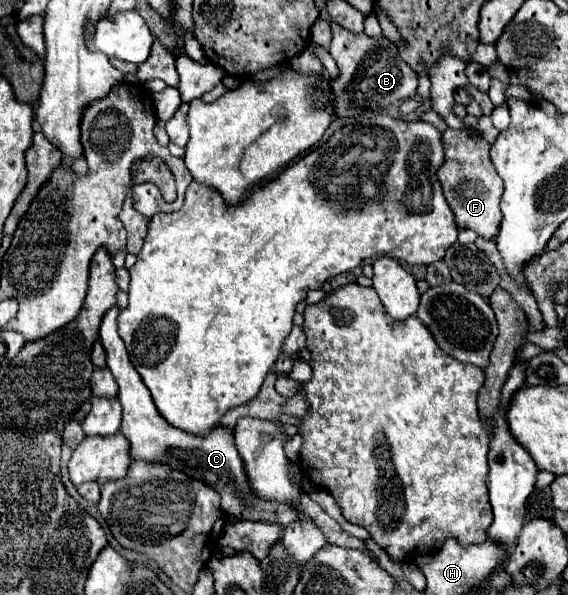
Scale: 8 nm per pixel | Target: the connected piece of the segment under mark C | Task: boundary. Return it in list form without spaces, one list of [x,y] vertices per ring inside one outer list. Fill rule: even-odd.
[[[113,306],[105,312],[99,338],[103,342],[103,348],[107,352],[107,368],[111,370],[113,378],[119,384],[119,402],[123,408],[123,422],[121,422],[121,434],[129,440],[129,454],[133,460],[145,460],[145,462],[159,462],[177,468],[179,472],[201,480],[209,488],[221,494],[221,506],[227,514],[243,516],[247,520],[261,520],[261,522],[271,522],[279,526],[287,526],[299,518],[295,508],[287,508],[281,504],[271,504],[271,502],[261,502],[253,496],[249,490],[241,458],[237,454],[237,448],[233,446],[233,430],[225,428],[215,428],[211,436],[187,436],[187,432],[179,432],[177,428],[171,428],[159,412],[155,412],[155,404],[151,404],[151,394],[139,380],[139,374],[129,362],[127,348],[117,332],[117,316],[119,308]]]

